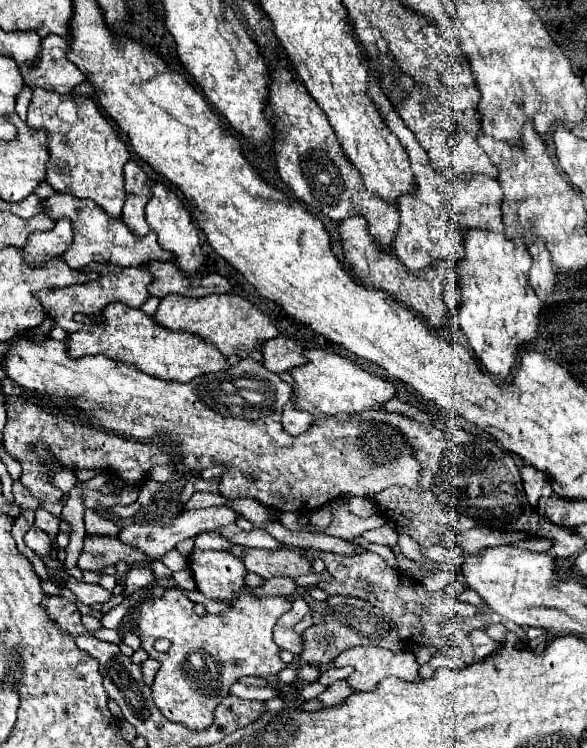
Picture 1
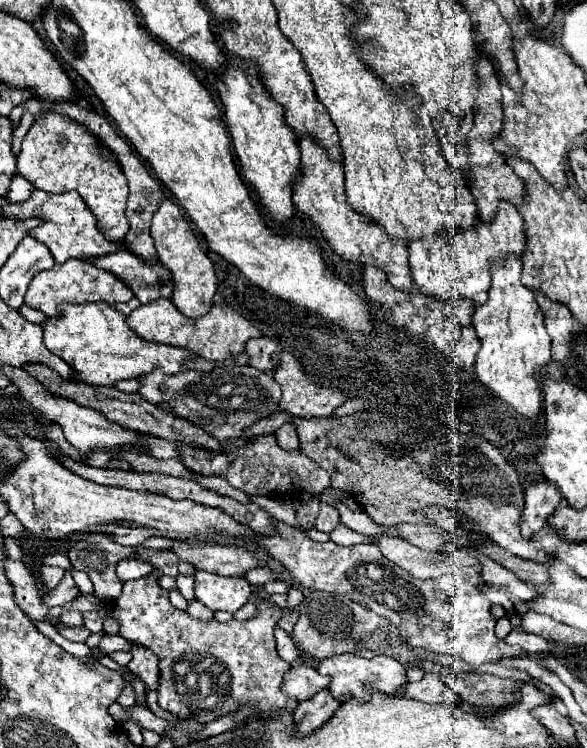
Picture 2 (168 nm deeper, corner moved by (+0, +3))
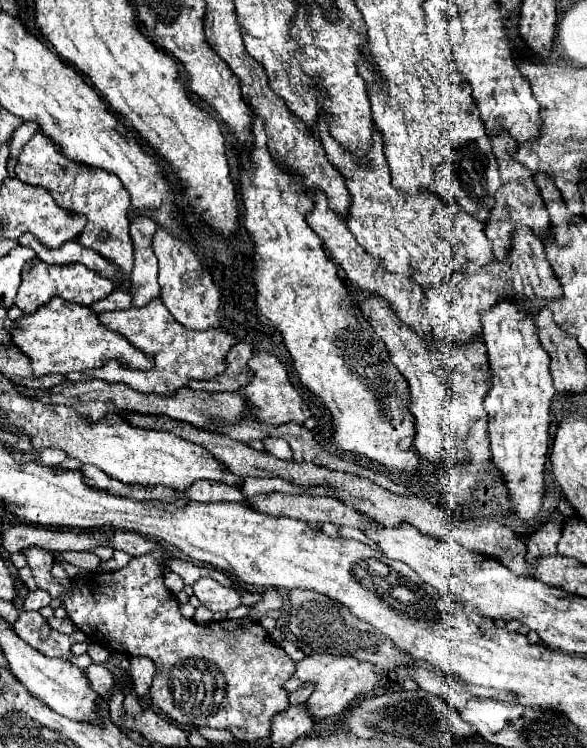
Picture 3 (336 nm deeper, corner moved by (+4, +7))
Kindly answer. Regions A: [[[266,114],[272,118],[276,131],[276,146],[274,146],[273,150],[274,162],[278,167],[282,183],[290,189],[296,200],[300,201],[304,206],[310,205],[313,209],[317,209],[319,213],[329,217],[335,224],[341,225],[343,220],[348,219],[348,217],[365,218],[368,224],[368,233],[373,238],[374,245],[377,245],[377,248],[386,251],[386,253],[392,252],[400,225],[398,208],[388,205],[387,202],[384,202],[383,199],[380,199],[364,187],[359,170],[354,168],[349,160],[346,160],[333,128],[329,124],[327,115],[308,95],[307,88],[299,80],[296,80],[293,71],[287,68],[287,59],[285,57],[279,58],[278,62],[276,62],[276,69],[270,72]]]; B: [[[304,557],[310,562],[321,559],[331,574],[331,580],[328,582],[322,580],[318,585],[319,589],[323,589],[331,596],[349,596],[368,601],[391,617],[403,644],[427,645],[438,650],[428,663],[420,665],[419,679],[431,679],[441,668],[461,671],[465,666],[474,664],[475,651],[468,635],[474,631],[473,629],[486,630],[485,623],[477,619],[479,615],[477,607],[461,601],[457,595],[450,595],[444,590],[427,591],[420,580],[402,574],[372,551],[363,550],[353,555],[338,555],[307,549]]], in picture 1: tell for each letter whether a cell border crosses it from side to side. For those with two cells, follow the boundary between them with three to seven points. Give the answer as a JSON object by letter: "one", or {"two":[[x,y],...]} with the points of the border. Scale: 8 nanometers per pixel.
{"A":"one","B":{"two":[[438,650],[446,647],[457,648],[461,652],[460,659],[466,665]]}}

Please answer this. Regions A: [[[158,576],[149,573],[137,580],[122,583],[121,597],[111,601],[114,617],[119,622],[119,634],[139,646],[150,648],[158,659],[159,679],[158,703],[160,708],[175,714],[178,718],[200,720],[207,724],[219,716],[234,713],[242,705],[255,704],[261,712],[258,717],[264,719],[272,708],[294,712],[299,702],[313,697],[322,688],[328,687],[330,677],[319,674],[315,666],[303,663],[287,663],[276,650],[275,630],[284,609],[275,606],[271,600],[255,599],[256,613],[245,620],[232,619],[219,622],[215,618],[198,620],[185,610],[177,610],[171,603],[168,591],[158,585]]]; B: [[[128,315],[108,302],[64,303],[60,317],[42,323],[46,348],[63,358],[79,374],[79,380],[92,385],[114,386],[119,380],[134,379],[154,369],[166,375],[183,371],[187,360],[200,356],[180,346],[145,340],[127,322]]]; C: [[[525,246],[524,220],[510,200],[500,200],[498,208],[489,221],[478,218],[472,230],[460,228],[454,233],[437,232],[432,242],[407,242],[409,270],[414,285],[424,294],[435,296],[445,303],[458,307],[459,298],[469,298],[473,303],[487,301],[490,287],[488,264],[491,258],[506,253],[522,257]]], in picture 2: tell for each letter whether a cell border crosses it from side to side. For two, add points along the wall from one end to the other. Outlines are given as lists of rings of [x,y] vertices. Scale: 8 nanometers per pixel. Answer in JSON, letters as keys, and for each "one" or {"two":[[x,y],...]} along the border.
{"A":{"two":[[293,664],[282,677],[281,690],[299,701]]},"B":"one","C":"one"}

